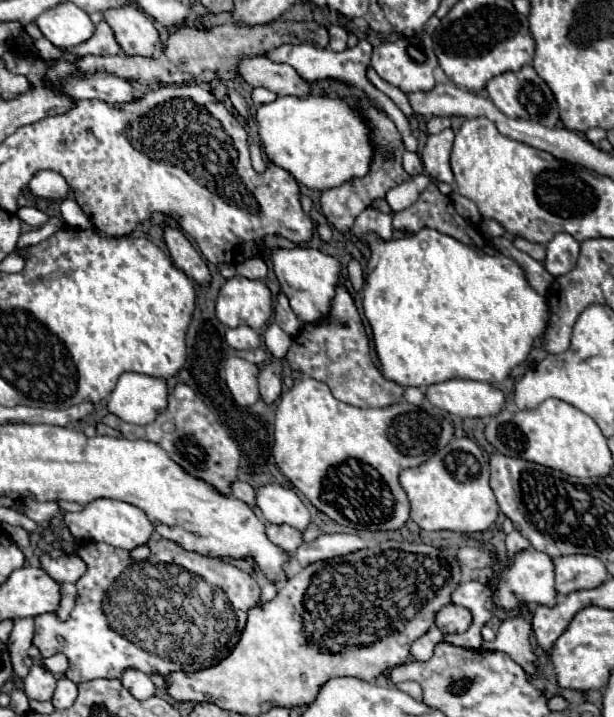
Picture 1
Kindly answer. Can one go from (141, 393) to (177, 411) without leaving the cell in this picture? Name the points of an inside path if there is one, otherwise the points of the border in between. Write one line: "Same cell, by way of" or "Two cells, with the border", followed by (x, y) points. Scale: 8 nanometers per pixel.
Two cells, with the border (106, 411), (117, 415), (119, 419), (133, 425), (150, 425), (168, 406), (168, 394), (171, 387)

